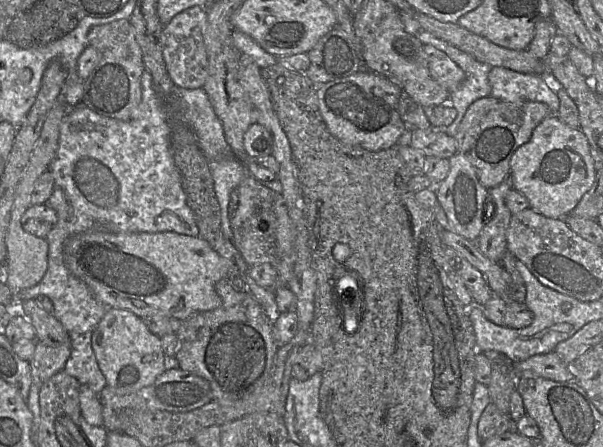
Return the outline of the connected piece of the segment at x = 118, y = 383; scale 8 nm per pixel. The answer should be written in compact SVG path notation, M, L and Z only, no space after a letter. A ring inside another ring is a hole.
M108 308L92 331L92 348L107 385L118 394L134 393L151 385L165 370L160 338L129 310Z

